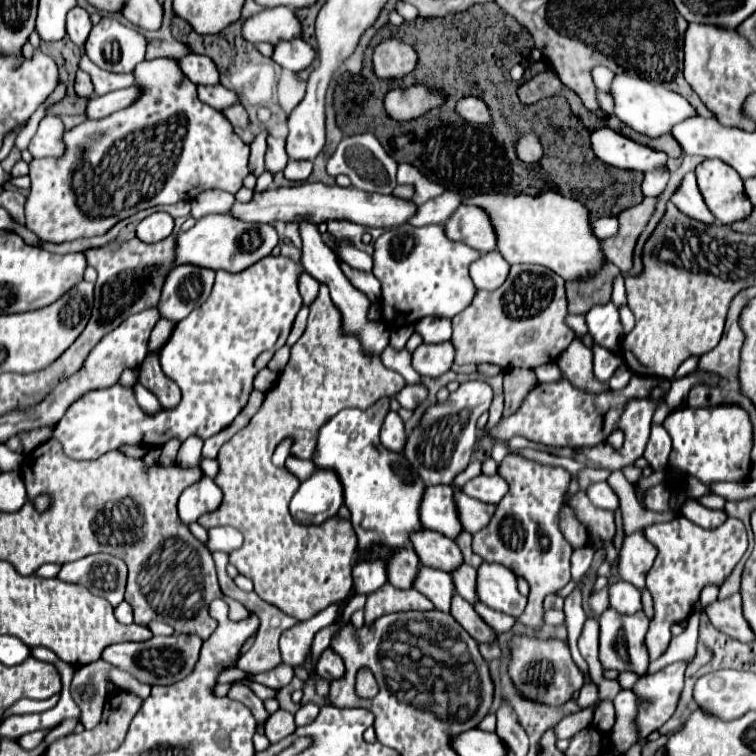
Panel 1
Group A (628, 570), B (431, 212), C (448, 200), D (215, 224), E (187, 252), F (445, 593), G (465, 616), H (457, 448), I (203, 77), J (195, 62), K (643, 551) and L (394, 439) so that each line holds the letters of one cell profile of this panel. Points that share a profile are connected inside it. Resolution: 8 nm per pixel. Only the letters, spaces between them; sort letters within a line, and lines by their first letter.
A K
B C
D E
F
G
H
I J
L

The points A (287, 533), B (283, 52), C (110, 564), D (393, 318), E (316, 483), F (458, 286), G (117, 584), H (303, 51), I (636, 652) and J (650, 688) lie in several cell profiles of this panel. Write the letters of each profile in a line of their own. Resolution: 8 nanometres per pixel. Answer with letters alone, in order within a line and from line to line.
A
B H
C G
D F
E
I
J

